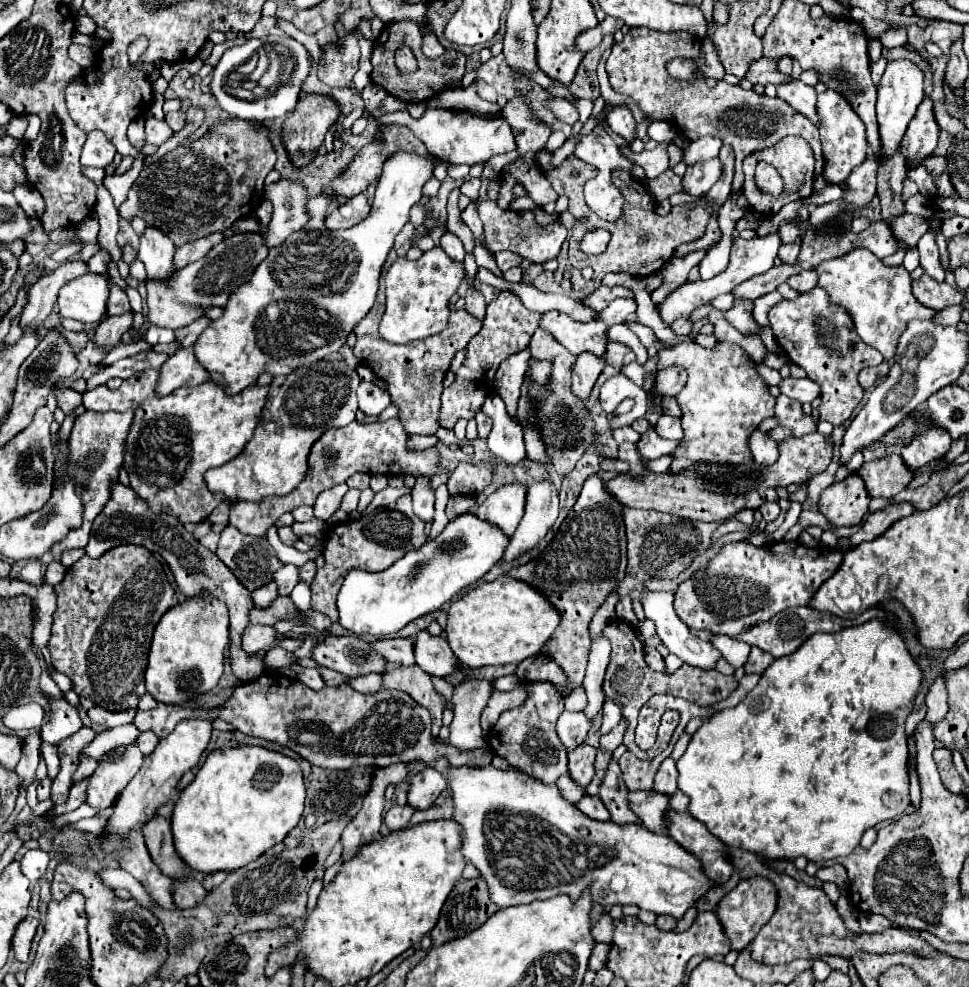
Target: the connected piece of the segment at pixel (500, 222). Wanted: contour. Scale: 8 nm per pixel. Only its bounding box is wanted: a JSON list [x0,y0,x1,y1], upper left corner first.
[478,202,568,264]

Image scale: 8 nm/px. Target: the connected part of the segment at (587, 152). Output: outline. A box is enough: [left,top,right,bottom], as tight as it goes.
[574,104,630,174]

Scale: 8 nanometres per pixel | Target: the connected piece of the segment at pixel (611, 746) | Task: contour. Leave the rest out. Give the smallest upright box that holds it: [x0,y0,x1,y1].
[600,720,626,752]

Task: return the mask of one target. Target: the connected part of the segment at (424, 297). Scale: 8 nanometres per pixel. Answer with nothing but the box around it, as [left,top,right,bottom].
[380,246,464,344]

